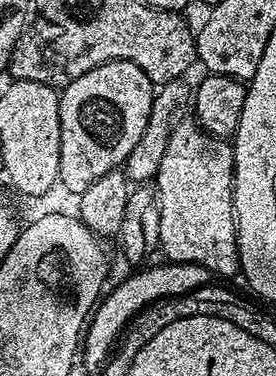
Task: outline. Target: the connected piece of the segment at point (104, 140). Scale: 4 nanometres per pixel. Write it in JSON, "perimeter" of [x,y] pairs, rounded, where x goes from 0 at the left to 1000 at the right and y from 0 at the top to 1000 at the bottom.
{"perimeter":[[[406,162],[275,205],[221,234],[217,279],[217,460],[210,487],[239,495],[268,524],[297,519],[326,492],[362,481],[395,455],[453,436],[496,375],[518,362],[551,293],[562,223],[464,162]]]}

